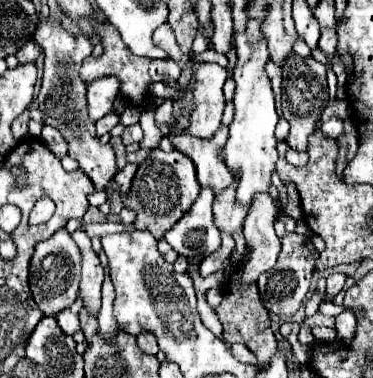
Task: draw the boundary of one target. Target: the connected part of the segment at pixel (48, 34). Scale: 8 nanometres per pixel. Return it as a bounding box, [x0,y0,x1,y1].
[35,21,115,191]

